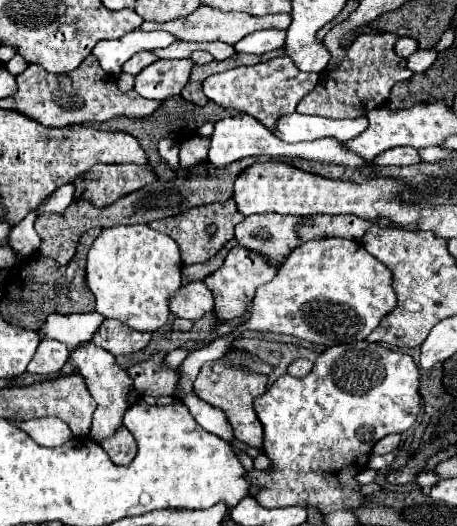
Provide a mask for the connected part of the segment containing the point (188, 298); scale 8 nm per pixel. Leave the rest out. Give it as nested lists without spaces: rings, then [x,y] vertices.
[[[190,282],[170,298],[170,312],[178,318],[198,320],[212,312],[214,298],[204,282]]]

